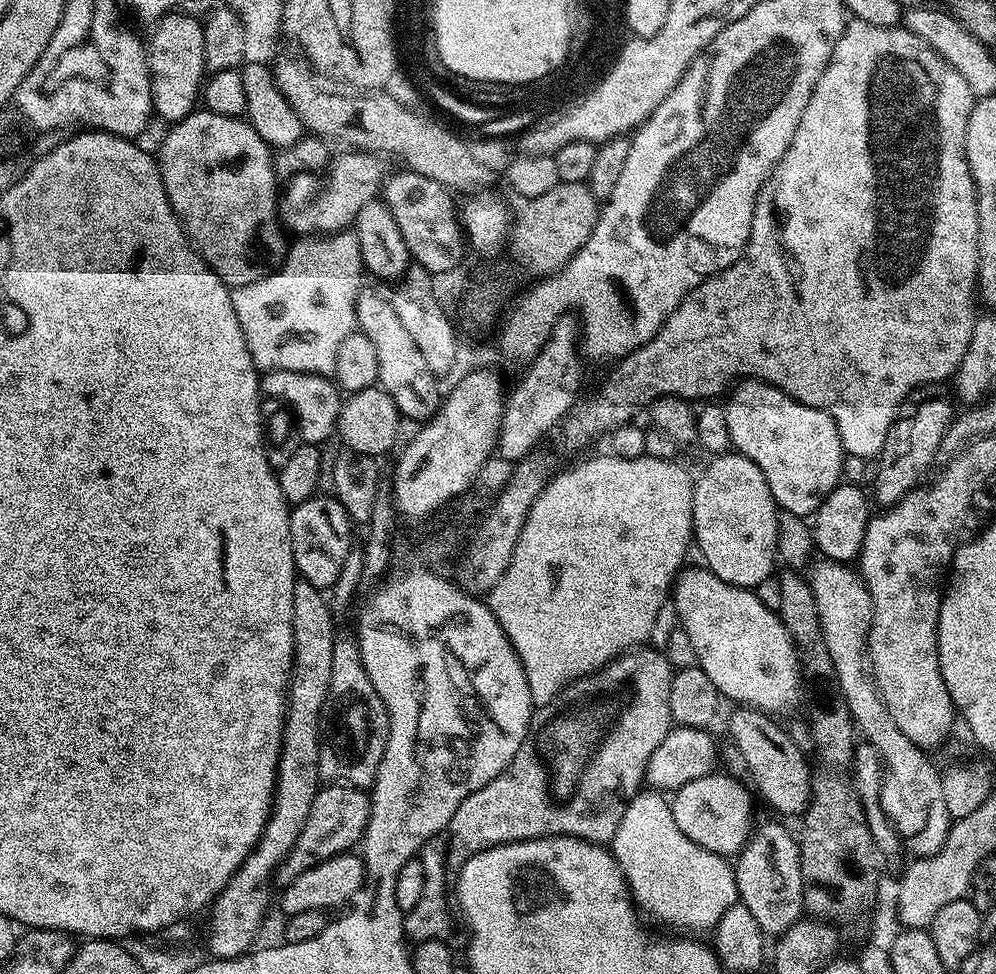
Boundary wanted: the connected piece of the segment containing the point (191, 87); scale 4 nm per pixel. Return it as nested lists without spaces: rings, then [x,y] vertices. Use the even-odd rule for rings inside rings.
[[[169,12],[157,20],[151,29],[152,37],[146,40],[152,111],[157,117],[168,120],[169,125],[185,120],[197,111],[206,79],[204,66],[204,25],[195,15],[186,12]]]

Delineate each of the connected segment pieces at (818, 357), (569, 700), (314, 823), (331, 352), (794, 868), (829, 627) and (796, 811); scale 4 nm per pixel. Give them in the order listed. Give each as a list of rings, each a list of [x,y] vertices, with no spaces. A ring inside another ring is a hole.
[[[855,18],[849,19],[844,25],[844,33],[842,38],[838,38],[838,42],[832,51],[830,62],[826,66],[826,70],[822,74],[822,78],[818,78],[818,82],[814,86],[814,94],[810,94],[810,102],[806,102],[806,110],[802,110],[802,122],[798,122],[798,130],[794,130],[794,138],[790,142],[790,146],[786,150],[786,154],[776,165],[774,170],[766,178],[766,182],[762,186],[762,190],[756,199],[754,206],[754,218],[750,226],[750,238],[748,244],[744,248],[744,252],[738,257],[725,272],[721,272],[718,276],[712,276],[706,282],[702,282],[694,290],[690,290],[690,294],[686,294],[686,298],[674,310],[674,314],[670,314],[670,318],[666,318],[666,322],[658,330],[658,334],[654,334],[654,338],[650,338],[650,342],[646,342],[646,346],[642,346],[638,350],[631,352],[629,356],[623,357],[615,365],[616,368],[604,380],[604,385],[593,394],[589,400],[581,399],[579,403],[573,407],[572,411],[564,417],[562,421],[562,429],[564,428],[564,444],[568,448],[584,448],[591,440],[607,437],[609,432],[614,431],[618,426],[629,423],[633,419],[632,408],[640,408],[643,406],[651,406],[660,396],[679,396],[680,399],[689,402],[708,402],[716,396],[720,391],[723,393],[729,386],[735,385],[737,382],[749,380],[762,380],[765,384],[772,384],[775,388],[780,388],[792,400],[802,402],[811,408],[822,410],[826,414],[830,414],[830,418],[834,418],[834,426],[838,426],[838,434],[840,441],[844,447],[845,453],[849,457],[852,456],[872,456],[879,457],[882,446],[886,442],[886,434],[892,432],[892,426],[896,422],[896,415],[900,413],[900,408],[904,404],[908,396],[915,392],[917,388],[922,388],[926,384],[939,384],[948,382],[955,377],[956,372],[960,368],[962,358],[966,354],[966,350],[970,346],[970,338],[972,331],[978,319],[978,311],[976,312],[976,304],[978,305],[978,281],[980,279],[980,226],[978,224],[978,202],[976,201],[976,187],[974,186],[974,178],[970,174],[970,166],[966,158],[966,150],[964,149],[964,139],[966,138],[966,126],[970,118],[970,110],[974,103],[974,97],[970,86],[966,86],[966,78],[962,78],[962,74],[958,74],[958,70],[954,70],[954,66],[950,66],[934,51],[929,44],[922,38],[915,36],[913,32],[908,31],[903,26],[887,28],[886,26],[870,26],[870,22],[862,22]]]
[[[641,646],[632,649],[630,652],[623,652],[615,660],[611,660],[609,664],[599,668],[596,672],[592,672],[588,676],[582,676],[579,680],[573,680],[549,704],[541,704],[533,711],[526,738],[522,738],[522,746],[518,746],[518,754],[514,754],[514,758],[508,763],[506,770],[502,770],[502,774],[498,774],[498,778],[494,778],[489,784],[482,786],[482,790],[474,790],[474,794],[467,796],[458,806],[458,810],[454,810],[448,825],[438,834],[434,834],[434,838],[430,838],[424,843],[424,847],[418,856],[422,862],[422,874],[424,875],[422,898],[418,898],[418,906],[410,909],[404,918],[404,935],[409,941],[451,941],[452,908],[448,905],[448,896],[450,900],[450,897],[456,891],[456,880],[460,876],[462,866],[466,866],[466,862],[474,854],[499,844],[537,840],[547,836],[577,836],[579,840],[589,840],[592,844],[601,846],[607,845],[614,838],[615,831],[618,830],[618,824],[622,820],[625,805],[636,796],[637,792],[641,791],[642,785],[645,783],[650,754],[654,754],[654,750],[658,750],[658,742],[662,742],[662,738],[666,738],[666,734],[673,727],[672,715],[670,714],[670,682],[672,681],[673,671],[672,664],[664,657],[663,651],[656,649],[655,652],[652,646]]]
[[[349,784],[321,787],[314,798],[314,806],[310,806],[310,818],[306,818],[306,826],[302,826],[302,834],[298,834],[292,853],[276,869],[275,883],[283,886],[294,882],[298,874],[306,874],[306,870],[355,849],[364,838],[371,809],[369,793],[363,788],[352,788]]]
[[[352,230],[302,236],[293,241],[279,261],[280,268],[274,269],[269,276],[268,273],[262,274],[246,286],[231,289],[234,314],[238,314],[242,338],[246,338],[246,346],[257,369],[264,372],[313,372],[319,376],[331,377],[334,357],[338,354],[342,341],[346,334],[357,331],[356,300],[362,291],[360,275],[363,277],[366,272],[362,250],[358,246],[355,231]]]
[[[770,820],[753,829],[734,862],[737,897],[761,926],[766,936],[779,936],[803,915],[804,879],[801,876],[799,841]]]
[[[817,559],[811,565],[810,583],[814,590],[814,602],[818,605],[818,618],[822,622],[822,634],[826,638],[826,650],[830,650],[830,662],[834,673],[834,684],[840,687],[839,699],[846,702],[848,712],[852,716],[855,731],[862,735],[863,743],[873,744],[884,763],[884,781],[880,791],[880,805],[888,816],[888,821],[895,828],[897,837],[912,851],[913,857],[929,856],[942,850],[942,842],[946,842],[946,834],[951,828],[953,819],[948,815],[945,795],[942,792],[943,775],[941,769],[932,765],[932,760],[925,749],[914,746],[902,730],[898,730],[898,722],[894,722],[894,714],[886,710],[886,702],[882,702],[882,694],[872,676],[868,663],[868,631],[872,625],[872,599],[863,578],[855,567],[838,560]]]
[[[736,706],[733,707],[732,717],[728,720],[728,732],[730,735],[732,735],[732,744],[734,747],[736,747],[736,752],[738,755],[740,755],[740,760],[742,763],[745,764],[746,767],[748,767],[748,772],[750,775],[752,775],[751,783],[754,785],[756,783],[755,791],[758,793],[760,791],[760,796],[762,799],[765,800],[766,803],[769,804],[770,807],[773,808],[776,812],[781,812],[784,816],[796,816],[799,817],[802,813],[804,813],[805,810],[808,809],[808,804],[810,801],[812,801],[812,778],[813,778],[813,771],[809,768],[808,770],[808,760],[806,757],[804,757],[804,752],[802,749],[799,748],[798,745],[795,744],[794,741],[791,740],[790,737],[788,737],[788,732],[786,729],[783,728],[780,724],[775,724],[773,717],[769,715],[769,713],[760,711],[759,708],[746,708],[743,706]]]

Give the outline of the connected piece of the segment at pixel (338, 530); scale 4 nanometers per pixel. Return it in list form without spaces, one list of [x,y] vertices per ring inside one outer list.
[[[317,494],[311,496],[306,502],[295,505],[290,512],[290,534],[292,535],[292,557],[296,563],[299,579],[310,582],[310,586],[321,590],[331,589],[335,584],[338,574],[342,574],[342,562],[346,562],[348,553],[353,551],[352,544],[353,521],[349,520],[346,510],[336,501],[331,494]]]

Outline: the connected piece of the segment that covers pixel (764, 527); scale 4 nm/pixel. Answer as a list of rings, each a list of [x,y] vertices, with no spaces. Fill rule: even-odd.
[[[729,450],[723,456],[712,456],[704,473],[694,480],[692,490],[692,531],[694,544],[704,555],[703,563],[722,582],[736,588],[755,589],[756,585],[773,575],[778,557],[778,505],[762,478],[762,470],[741,456]]]

